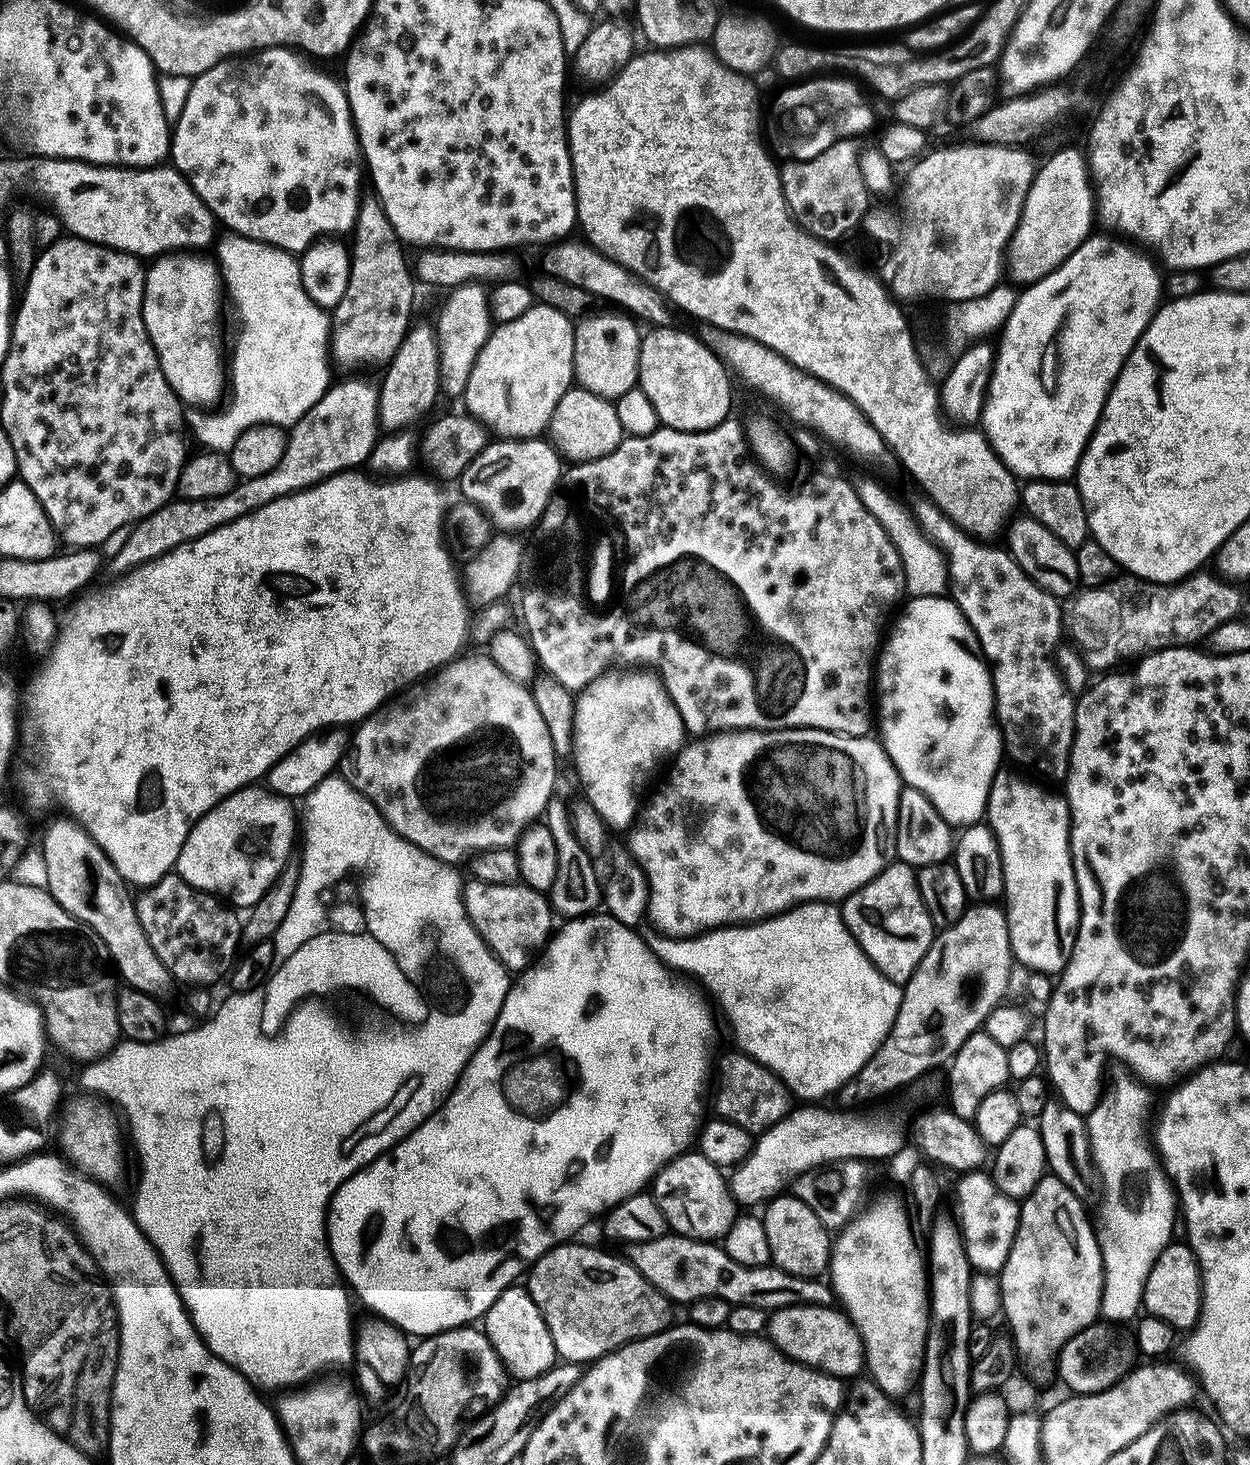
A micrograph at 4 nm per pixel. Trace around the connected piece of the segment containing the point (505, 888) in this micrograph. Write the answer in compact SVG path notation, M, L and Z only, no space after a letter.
M469 879L463 885L464 909L486 946L504 963L509 973L519 974L535 961L554 932L554 913L549 897L523 882L487 884Z

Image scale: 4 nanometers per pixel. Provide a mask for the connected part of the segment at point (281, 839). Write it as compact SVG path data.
M249 786L230 794L192 827L176 859L175 875L192 888L211 892L237 909L251 908L270 890L293 855L298 816L288 804L291 803L285 797L267 786Z

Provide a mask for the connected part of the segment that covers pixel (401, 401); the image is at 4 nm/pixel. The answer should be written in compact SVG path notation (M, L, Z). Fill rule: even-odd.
M420 326L409 329L404 340L398 346L383 369L384 381L379 381L378 395L380 411L378 424L384 430L404 430L424 416L432 408L440 392L440 355L436 345L436 334L431 327ZM385 371L385 372L384 372Z

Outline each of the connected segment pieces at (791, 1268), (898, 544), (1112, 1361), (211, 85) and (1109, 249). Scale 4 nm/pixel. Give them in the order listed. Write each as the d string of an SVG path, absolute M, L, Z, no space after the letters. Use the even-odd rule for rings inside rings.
M781 1194L767 1201L765 1208L768 1209L762 1212L762 1219L766 1242L770 1242L771 1263L796 1277L823 1277L829 1271L834 1240L818 1214L814 1214L806 1202L791 1194Z
M868 476L851 477L850 483L858 498L862 498L862 506L866 506L866 510L870 510L874 518L878 518L878 526L882 526L890 542L894 542L894 550L898 550L898 558L902 562L907 595L912 598L944 596L950 588L948 561L939 545L920 528L915 515L909 509L907 512L878 481L871 480Z
M1097 1322L1086 1326L1078 1334L1074 1334L1074 1338L1070 1338L1070 1342L1064 1344L1064 1349L1058 1357L1058 1376L1064 1379L1064 1384L1072 1394L1079 1394L1081 1396L1089 1396L1095 1392L1105 1392L1110 1386L1117 1384L1119 1380L1123 1380L1128 1375L1130 1369L1133 1367L1132 1352L1134 1356L1134 1348L1124 1336L1120 1336L1120 1332L1115 1328L1117 1326L1112 1322Z
M283 47L262 48L251 54L237 54L220 60L210 70L195 77L190 86L190 98L186 98L186 106L170 132L170 160L176 171L188 179L188 185L200 195L217 221L229 228L229 233L246 236L250 240L261 240L264 244L272 244L293 254L303 254L311 244L327 234L351 233L355 229L356 215L362 199L362 153L356 125L352 122L352 109L348 107L348 93L344 91L343 83L337 77L335 80L334 77L303 64L295 54L297 55L295 51L285 50Z
M1108 234L1096 235L1089 235L1088 239L1078 246L1078 250L1074 250L1074 254L1070 254L1070 258L1065 264L1055 268L1049 276L1042 277L1036 284L1027 285L1017 295L1016 305L1013 306L1012 312L1004 321L1002 331L999 333L999 336L1001 335L1000 345L997 343L994 348L992 376L988 380L988 391L984 398L982 431L988 437L988 443L991 444L996 455L1000 457L1000 461L1020 478L1063 480L1075 473L1076 465L1080 462L1080 456L1088 447L1088 440L1092 437L1092 431L1095 430L1096 423L1100 421L1100 411L1104 408L1108 391L1111 390L1116 375L1122 370L1130 350L1136 345L1138 338L1146 330L1146 326L1151 322L1157 308L1162 303L1161 269L1151 259L1148 261L1143 256L1145 253L1137 250L1131 243L1120 238L1113 238Z

